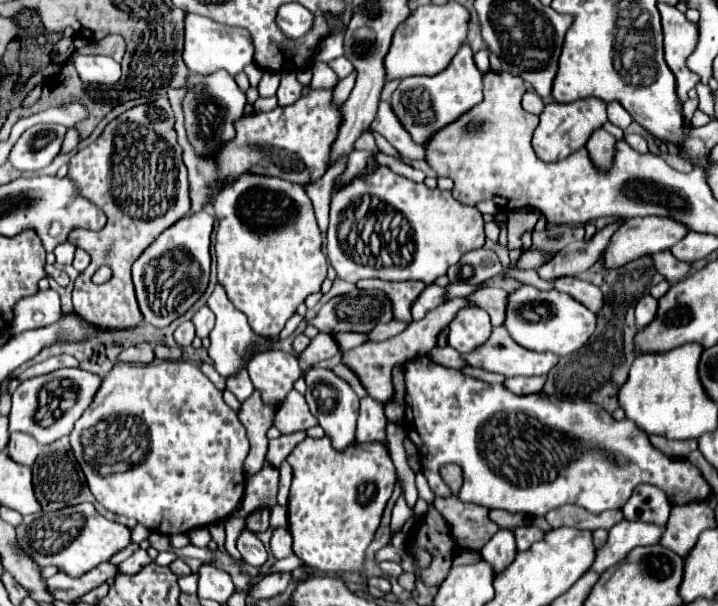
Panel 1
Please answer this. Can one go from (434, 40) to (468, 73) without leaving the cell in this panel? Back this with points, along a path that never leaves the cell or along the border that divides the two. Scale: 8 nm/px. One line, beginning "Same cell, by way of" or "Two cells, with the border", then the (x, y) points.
Two cells, with the border (401, 81), (409, 77), (430, 77), (439, 74), (448, 67), (452, 58), (456, 55), (457, 49), (460, 49), (460, 46), (465, 43)

